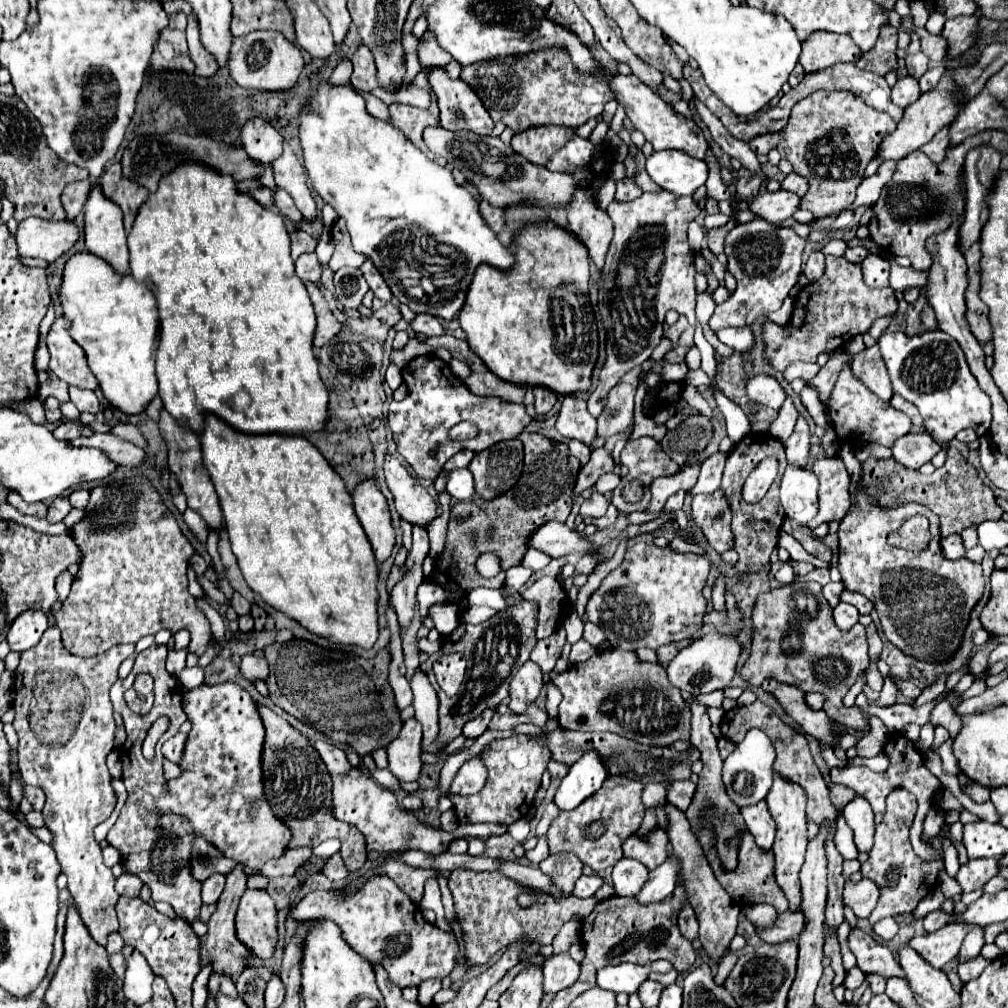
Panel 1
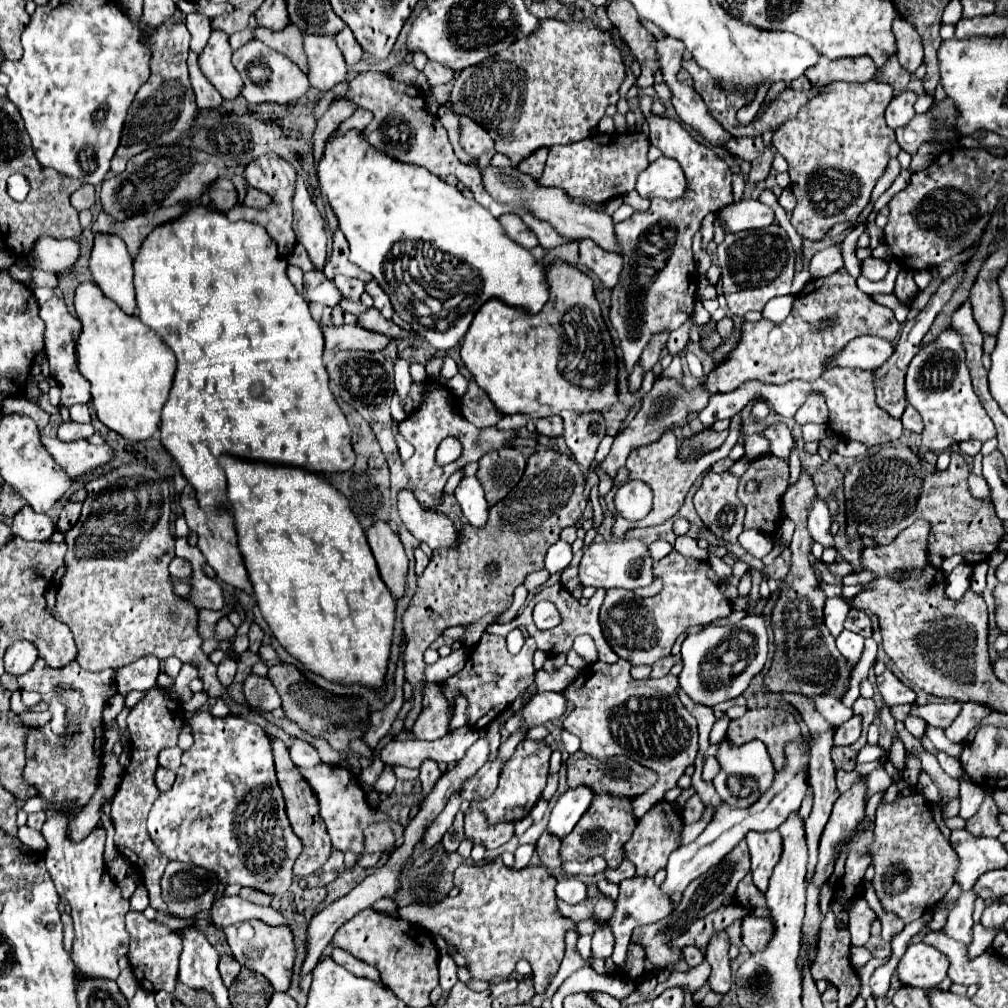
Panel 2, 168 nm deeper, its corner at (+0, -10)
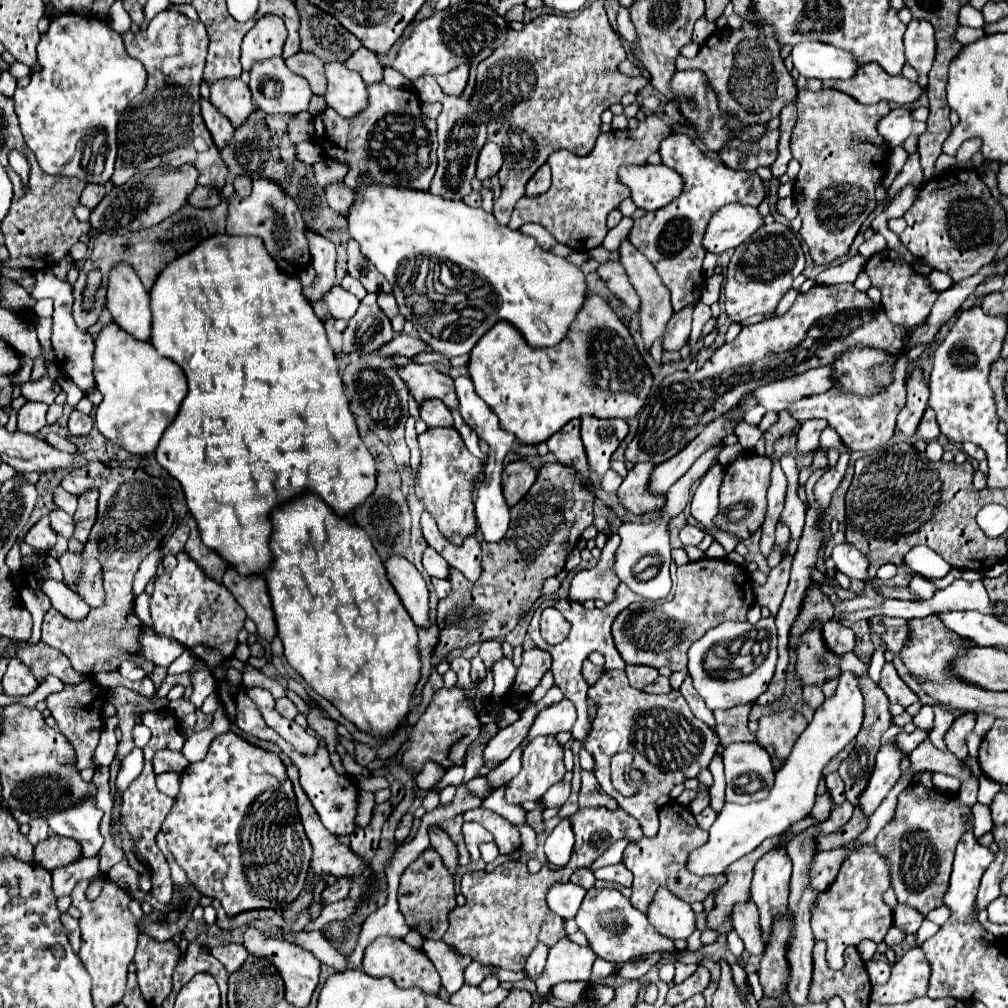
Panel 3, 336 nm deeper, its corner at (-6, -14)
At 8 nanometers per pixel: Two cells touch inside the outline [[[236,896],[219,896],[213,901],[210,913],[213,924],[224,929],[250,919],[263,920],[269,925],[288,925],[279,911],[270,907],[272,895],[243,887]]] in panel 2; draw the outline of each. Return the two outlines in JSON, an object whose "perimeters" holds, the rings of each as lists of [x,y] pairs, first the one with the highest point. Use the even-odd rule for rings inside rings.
{"perimeters":[[[[243,887],[238,894],[243,898],[243,900],[247,900],[252,904],[259,905],[261,907],[270,907],[272,902],[272,895],[266,894],[263,891],[251,888],[251,887]]],[[[219,896],[213,901],[211,909],[213,924],[224,929],[225,927],[238,924],[238,922],[250,919],[263,920],[269,925],[288,925],[279,911],[272,907],[261,907],[243,900],[241,896]]]]}

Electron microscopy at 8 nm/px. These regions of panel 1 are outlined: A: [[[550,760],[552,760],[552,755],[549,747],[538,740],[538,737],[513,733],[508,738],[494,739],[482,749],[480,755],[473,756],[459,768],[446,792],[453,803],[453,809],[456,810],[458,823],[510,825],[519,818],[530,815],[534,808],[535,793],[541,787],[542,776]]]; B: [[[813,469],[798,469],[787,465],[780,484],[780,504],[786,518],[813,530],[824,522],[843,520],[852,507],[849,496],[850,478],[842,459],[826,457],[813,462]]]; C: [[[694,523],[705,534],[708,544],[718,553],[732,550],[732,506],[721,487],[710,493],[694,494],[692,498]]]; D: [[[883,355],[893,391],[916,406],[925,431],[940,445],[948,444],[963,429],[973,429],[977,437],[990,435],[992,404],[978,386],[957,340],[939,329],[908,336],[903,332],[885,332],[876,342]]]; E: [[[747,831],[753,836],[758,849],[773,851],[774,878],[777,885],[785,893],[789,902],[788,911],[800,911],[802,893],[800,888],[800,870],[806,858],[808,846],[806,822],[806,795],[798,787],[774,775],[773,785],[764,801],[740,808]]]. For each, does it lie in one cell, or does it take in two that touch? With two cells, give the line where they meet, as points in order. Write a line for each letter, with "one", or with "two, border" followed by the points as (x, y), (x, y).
A: two, border (480, 755), (487, 768), (487, 780), (483, 787), (469, 795), (448, 795)
B: two, border (812, 470), (819, 484), (817, 489), (818, 510), (806, 525)
C: one
D: one
E: two, border (763, 801), (766, 803), (772, 820), (775, 823), (775, 837), (771, 846), (772, 850)

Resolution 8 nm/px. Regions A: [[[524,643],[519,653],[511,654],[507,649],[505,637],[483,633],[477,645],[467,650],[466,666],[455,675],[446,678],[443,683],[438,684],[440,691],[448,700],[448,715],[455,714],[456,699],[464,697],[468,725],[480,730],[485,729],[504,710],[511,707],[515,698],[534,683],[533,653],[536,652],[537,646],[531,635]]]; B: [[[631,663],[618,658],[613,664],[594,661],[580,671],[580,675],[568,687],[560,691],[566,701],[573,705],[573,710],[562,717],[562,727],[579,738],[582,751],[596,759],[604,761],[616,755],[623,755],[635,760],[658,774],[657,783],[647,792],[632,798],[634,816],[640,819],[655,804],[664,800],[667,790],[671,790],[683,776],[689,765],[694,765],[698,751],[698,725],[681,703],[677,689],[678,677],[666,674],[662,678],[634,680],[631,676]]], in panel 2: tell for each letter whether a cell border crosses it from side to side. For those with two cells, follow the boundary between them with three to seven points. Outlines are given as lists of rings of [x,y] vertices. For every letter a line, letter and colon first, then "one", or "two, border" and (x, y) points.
A: one
B: one

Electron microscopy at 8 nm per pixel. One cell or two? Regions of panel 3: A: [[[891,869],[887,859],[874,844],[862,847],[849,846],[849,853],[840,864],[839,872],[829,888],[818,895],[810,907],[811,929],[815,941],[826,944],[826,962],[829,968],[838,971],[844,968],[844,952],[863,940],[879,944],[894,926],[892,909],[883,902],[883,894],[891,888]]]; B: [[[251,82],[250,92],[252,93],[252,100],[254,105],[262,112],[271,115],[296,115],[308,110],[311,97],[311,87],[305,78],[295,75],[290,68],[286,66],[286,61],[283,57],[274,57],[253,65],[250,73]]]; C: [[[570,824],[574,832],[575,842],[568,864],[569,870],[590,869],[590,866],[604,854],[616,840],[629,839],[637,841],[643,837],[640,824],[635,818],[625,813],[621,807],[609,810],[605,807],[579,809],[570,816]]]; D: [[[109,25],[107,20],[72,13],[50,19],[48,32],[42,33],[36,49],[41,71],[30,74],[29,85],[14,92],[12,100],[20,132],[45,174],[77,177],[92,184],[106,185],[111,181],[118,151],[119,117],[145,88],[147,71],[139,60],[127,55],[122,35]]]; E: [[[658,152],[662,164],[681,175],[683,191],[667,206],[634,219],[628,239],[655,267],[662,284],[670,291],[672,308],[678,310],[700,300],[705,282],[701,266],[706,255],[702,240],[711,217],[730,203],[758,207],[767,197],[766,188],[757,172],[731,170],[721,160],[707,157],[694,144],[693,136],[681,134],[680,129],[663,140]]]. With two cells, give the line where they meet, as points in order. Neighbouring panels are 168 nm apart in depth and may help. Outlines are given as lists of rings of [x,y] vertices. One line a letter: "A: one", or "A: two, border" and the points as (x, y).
A: one
B: one
C: one
D: one
E: one

